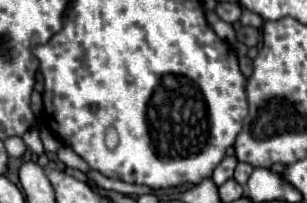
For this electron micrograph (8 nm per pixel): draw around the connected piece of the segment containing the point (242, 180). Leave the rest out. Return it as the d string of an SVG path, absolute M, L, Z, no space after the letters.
M239 162L237 164L237 168L235 168L235 180L241 184L241 186L245 186L247 184L247 178L251 176L251 172L253 172L253 166L249 166L249 164L245 164L245 162Z

